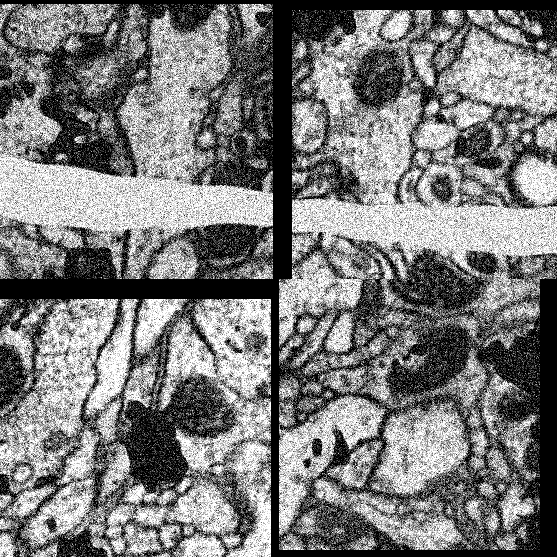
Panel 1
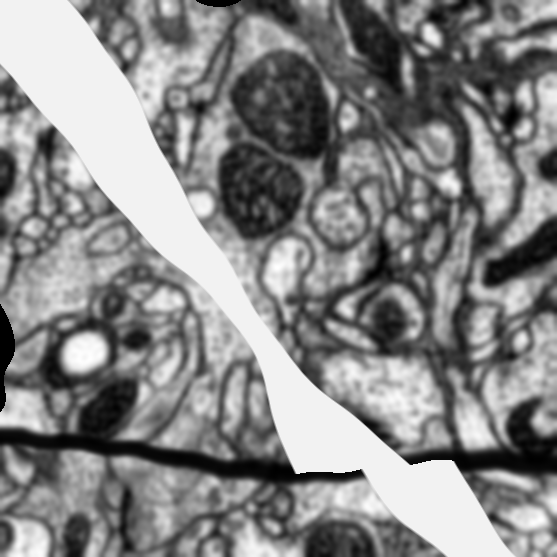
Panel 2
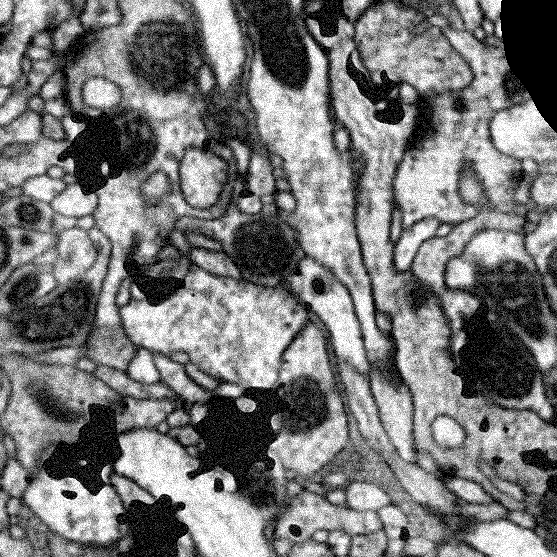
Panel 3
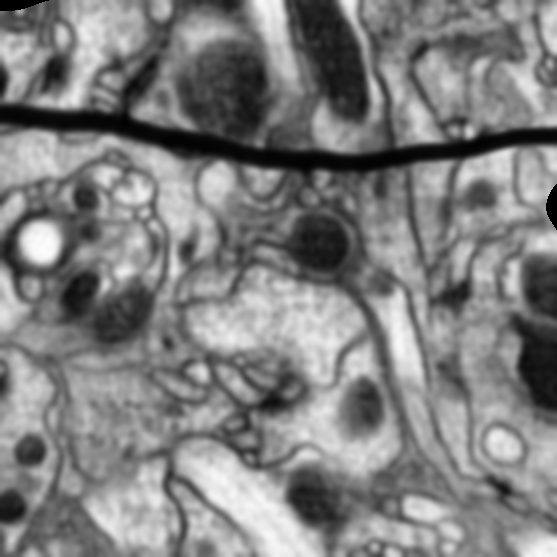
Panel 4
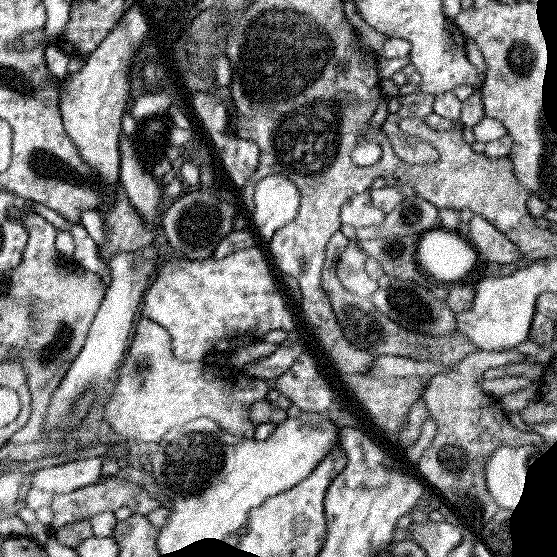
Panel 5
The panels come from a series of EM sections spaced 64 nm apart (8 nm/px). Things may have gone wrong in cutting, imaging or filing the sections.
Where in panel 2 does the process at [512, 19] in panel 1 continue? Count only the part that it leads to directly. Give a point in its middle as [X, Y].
[71, 205]

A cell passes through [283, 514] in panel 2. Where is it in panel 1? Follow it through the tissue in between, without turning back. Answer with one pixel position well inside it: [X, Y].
[309, 405]

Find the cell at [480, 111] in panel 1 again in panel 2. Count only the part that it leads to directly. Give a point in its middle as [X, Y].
[138, 291]

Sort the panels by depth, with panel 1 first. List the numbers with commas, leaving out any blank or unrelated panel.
1, 3, 4, 5, 2

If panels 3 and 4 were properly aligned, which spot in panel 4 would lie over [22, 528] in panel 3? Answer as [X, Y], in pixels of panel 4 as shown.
[76, 533]

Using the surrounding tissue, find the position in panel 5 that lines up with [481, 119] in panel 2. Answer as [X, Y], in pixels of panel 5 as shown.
[103, 48]

